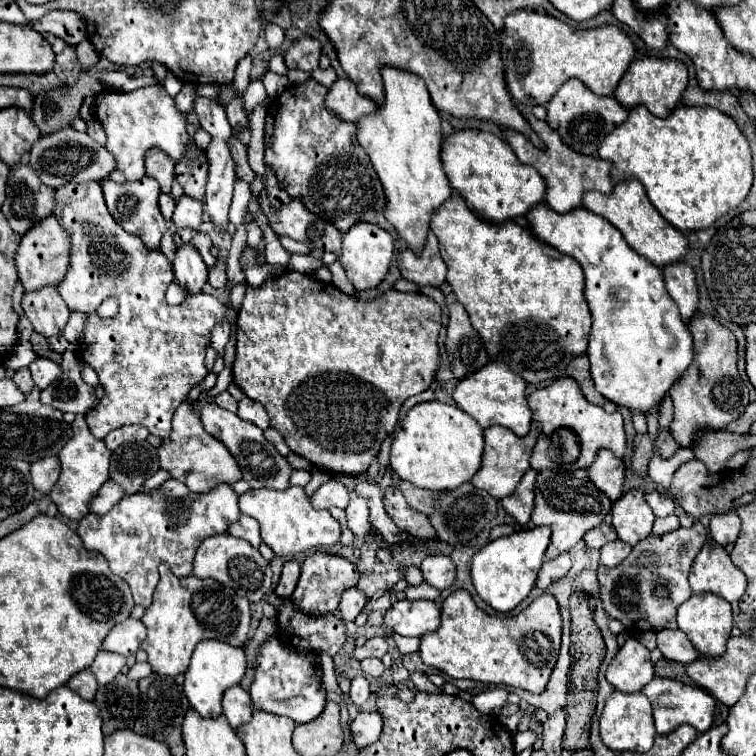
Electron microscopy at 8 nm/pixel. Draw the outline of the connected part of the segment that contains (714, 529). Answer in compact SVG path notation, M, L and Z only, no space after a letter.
M723 513L723 515L713 515L711 525L709 525L709 535L719 543L735 543L739 537L739 517L735 513Z

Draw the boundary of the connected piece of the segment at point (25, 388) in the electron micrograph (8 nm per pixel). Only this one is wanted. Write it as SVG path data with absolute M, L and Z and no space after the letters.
M27 367L19 369L13 377L13 381L17 383L17 387L23 391L23 393L29 393L33 389L33 377L31 377L31 371Z

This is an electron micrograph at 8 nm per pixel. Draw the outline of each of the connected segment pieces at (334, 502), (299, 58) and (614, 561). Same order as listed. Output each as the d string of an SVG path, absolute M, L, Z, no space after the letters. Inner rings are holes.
M329 479L327 483L323 483L313 495L311 495L311 503L317 509L331 509L331 507L339 507L345 509L349 501L349 491L341 481Z
M303 37L303 39L297 39L285 53L285 65L289 69L315 71L319 67L319 57L321 57L319 41L311 37Z
M611 541L601 547L601 565L605 567L617 567L621 561L631 553L631 545L625 545L623 541Z

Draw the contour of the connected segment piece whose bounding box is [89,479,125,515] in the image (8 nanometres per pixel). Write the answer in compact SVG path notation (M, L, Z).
M113 479L105 481L103 487L99 489L99 493L95 495L95 499L91 501L91 511L97 515L105 515L109 513L109 509L113 509L113 505L117 505L121 499L125 497L125 489L121 489L121 485L117 485Z

